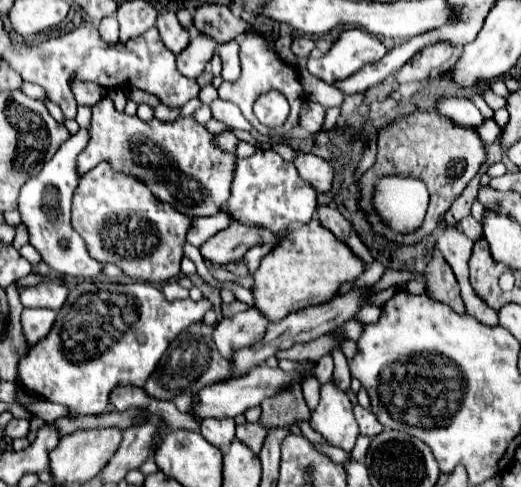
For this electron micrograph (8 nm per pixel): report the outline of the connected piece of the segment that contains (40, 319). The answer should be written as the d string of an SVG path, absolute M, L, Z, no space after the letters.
M24 309L22 311L22 333L26 341L32 345L40 341L40 337L48 335L50 325L54 323L56 313L52 309Z

